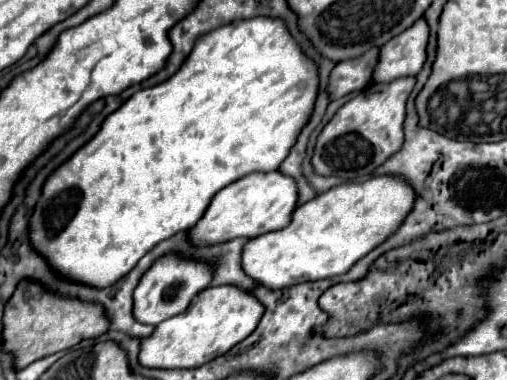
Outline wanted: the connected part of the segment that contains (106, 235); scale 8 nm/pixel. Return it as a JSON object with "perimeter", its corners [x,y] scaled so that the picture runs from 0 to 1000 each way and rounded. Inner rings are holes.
{"perimeter":[[[499,42],[495,53],[460,53],[456,63],[444,63],[436,74],[424,74],[400,95],[389,100],[389,116],[381,126],[381,137],[373,142],[373,153],[365,158],[365,168],[353,179],[349,195],[341,195],[333,211],[302,226],[302,232],[286,232],[266,242],[235,289],[227,289],[219,305],[207,311],[199,342],[191,347],[191,358],[164,384],[152,405],[140,411],[140,421],[132,421],[128,432],[120,432],[89,479],[85,489],[85,516],[73,532],[73,547],[61,568],[61,642],[65,653],[93,674],[97,695],[124,721],[128,732],[140,732],[148,742],[164,742],[164,747],[179,747],[191,758],[207,758],[223,742],[231,742],[239,726],[247,726],[306,642],[314,642],[318,632],[349,616],[353,605],[369,605],[377,595],[385,595],[396,568],[404,563],[408,542],[416,537],[416,521],[444,495],[448,484],[495,458],[495,453],[531,453],[531,447],[546,447],[554,437],[554,426],[570,411],[574,389],[582,384],[594,342],[609,326],[617,289],[621,289],[621,263],[629,247],[629,174],[602,147],[602,137],[594,132],[594,121],[582,111],[582,100],[574,95],[566,63],[558,53],[546,47],[531,47],[531,42]]]}

